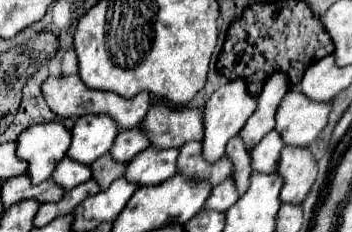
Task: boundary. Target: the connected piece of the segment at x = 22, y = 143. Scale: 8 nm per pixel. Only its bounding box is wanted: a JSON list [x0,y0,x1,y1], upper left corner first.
[17,121,71,185]

